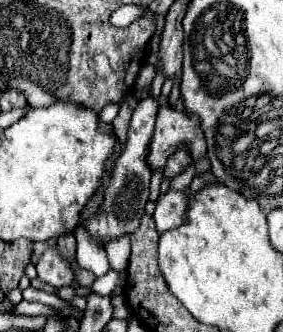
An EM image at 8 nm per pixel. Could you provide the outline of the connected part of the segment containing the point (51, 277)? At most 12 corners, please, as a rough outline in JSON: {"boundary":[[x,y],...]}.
{"boundary":[[49,248],[37,276],[55,288],[73,282],[73,268]]}

